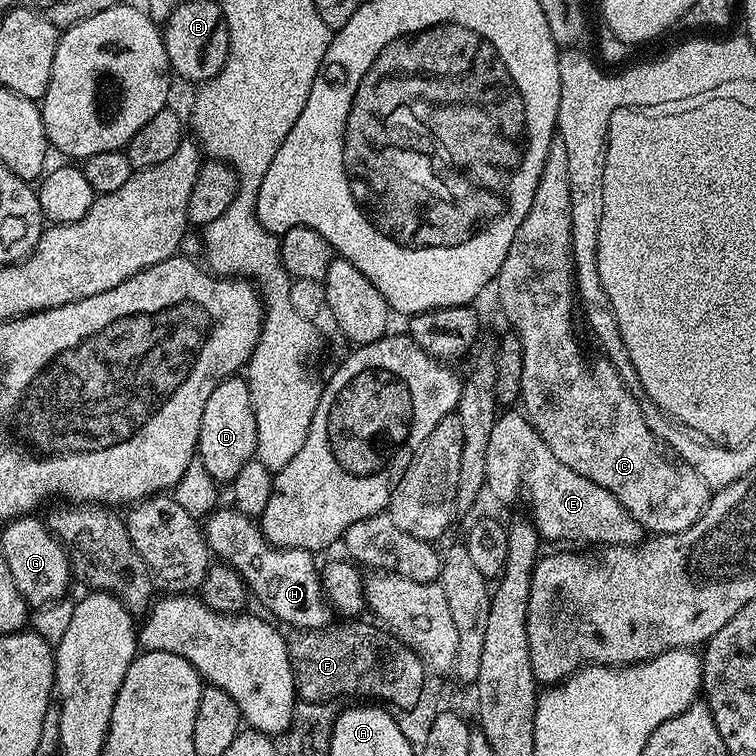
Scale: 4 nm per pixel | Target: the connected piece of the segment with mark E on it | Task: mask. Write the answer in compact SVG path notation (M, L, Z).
M520 410L499 413L490 433L486 451L487 491L512 500L524 495L528 499L530 519L548 540L589 540L592 546L638 544L645 539L646 529L602 486L590 482L578 470L570 470L566 462L558 462L546 446L544 439L528 423Z

